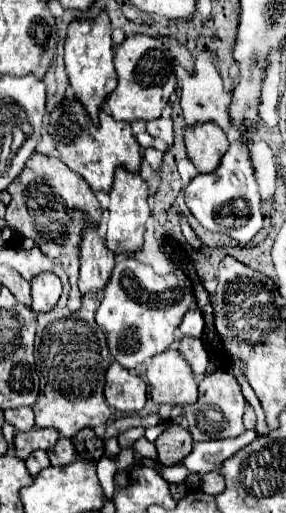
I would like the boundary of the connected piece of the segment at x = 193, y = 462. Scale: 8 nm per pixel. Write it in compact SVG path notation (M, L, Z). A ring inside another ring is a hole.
M246 430L246 432L240 434L238 438L208 440L208 442L194 444L192 452L182 460L182 464L184 464L192 474L212 472L212 470L220 468L220 464L222 464L226 458L230 458L232 454L236 454L242 446L246 446L248 442L252 442L256 436L258 436L256 430Z

